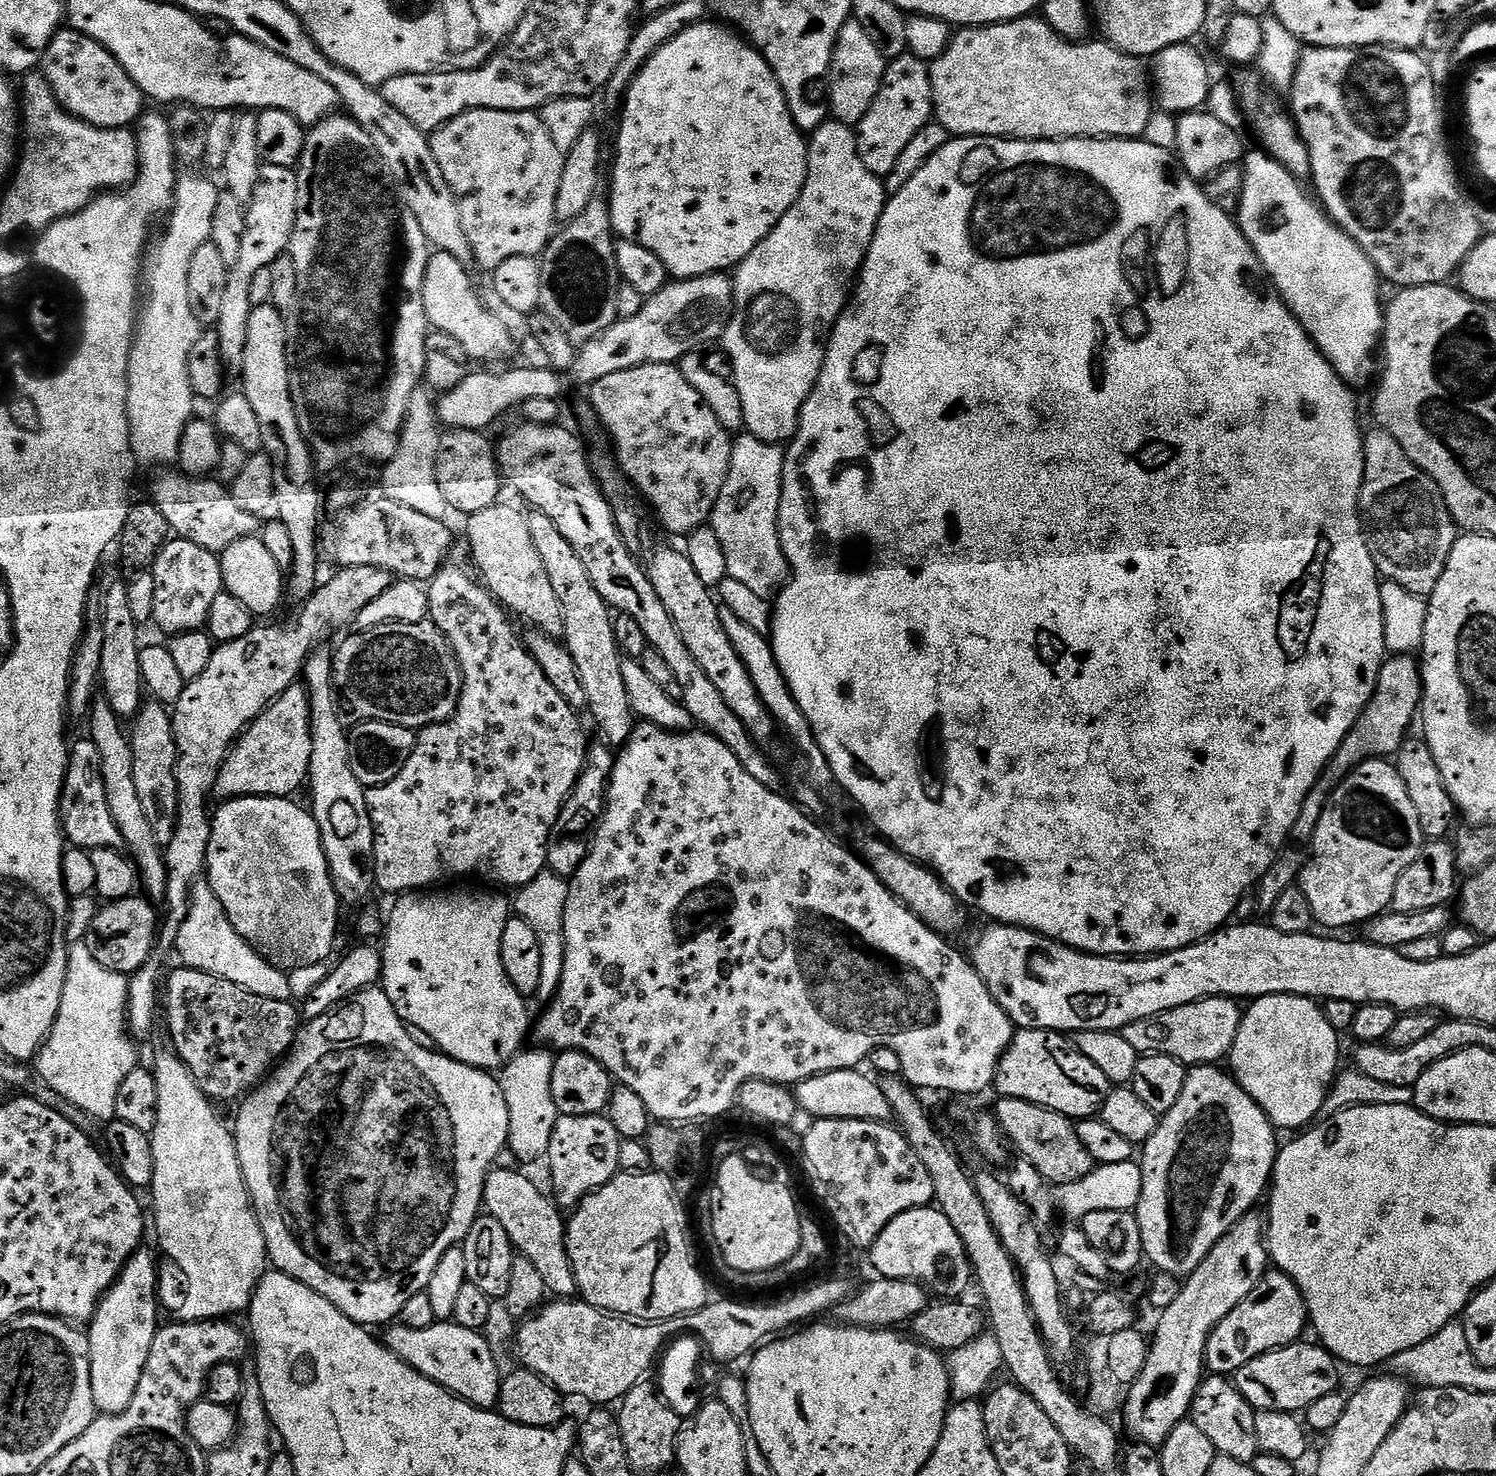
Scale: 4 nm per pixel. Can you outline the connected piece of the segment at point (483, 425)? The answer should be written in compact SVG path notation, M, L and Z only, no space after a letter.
M519 366L509 372L469 371L468 376L449 392L443 393L438 400L438 415L441 425L451 430L474 430L484 432L499 416L507 414L511 408L519 409L528 400L546 398L559 401L564 392L564 379L561 373L552 368L530 368Z

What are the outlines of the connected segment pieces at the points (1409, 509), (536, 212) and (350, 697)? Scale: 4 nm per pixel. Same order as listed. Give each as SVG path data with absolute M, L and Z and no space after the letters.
M1383 430L1364 436L1364 485L1360 491L1360 518L1364 525L1364 537L1374 558L1377 573L1385 581L1410 590L1415 596L1429 597L1446 570L1450 550L1458 539L1458 525L1452 519L1444 501L1442 490L1417 464L1408 457L1406 450L1394 442L1390 433Z
M470 110L431 133L430 143L456 196L476 264L494 270L506 258L539 257L558 224L555 202L566 155L550 138L543 119L535 111Z
M431 619L413 624L383 624L353 633L332 652L332 683L345 713L357 712L364 722L381 720L413 730L441 724L456 713L464 679L448 639Z

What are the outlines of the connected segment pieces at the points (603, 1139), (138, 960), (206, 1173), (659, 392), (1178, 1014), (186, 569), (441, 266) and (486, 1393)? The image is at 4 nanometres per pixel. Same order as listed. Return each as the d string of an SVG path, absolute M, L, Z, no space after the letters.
M607 1115L560 1116L557 1119L554 1134L550 1138L546 1164L552 1167L551 1191L561 1209L575 1209L591 1192L597 1192L606 1186L606 1182L613 1180L620 1172L620 1142L618 1130L614 1130Z
M140 894L105 903L97 911L94 922L90 922L86 937L90 954L94 954L94 958L106 966L106 970L125 974L137 972L147 962L157 942L158 912L156 916L155 908L153 901Z
M175 1051L160 1052L156 1056L154 1071L158 1082L158 1126L150 1133L152 1137L152 1149L154 1150L154 1178L150 1195L152 1195L152 1208L156 1211L156 1236L160 1239L160 1248L180 1267L180 1272L185 1276L184 1284L188 1287L188 1293L180 1304L181 1321L185 1320L218 1320L221 1318L232 1318L235 1312L247 1313L249 1304L252 1303L252 1295L263 1278L270 1261L266 1250L266 1238L262 1234L262 1226L256 1217L256 1211L252 1209L252 1199L248 1193L248 1187L242 1174L242 1166L238 1162L238 1150L236 1149L236 1138L231 1127L228 1128L220 1121L220 1116L215 1112L213 1101L208 1099L198 1082L190 1074L190 1070L180 1061Z
M643 364L630 370L618 370L607 378L598 378L598 382L591 385L590 392L592 392L590 402L594 406L594 410L599 414L600 421L604 423L620 471L627 476L633 488L643 497L647 507L649 504L656 511L656 516L664 523L665 530L673 532L674 535L680 536L680 538L686 538L694 530L705 527L711 521L712 511L718 502L718 494L722 494L722 486L728 477L734 440L730 433L720 425L718 418L714 418L714 410L710 410L710 406L706 406L702 394L698 394L698 390L694 390L694 386L690 386L690 382L686 382L686 378L682 378L680 369L676 364Z
M1211 996L1130 1022L1122 1031L1126 1042L1141 1056L1174 1058L1185 1066L1216 1066L1231 1053L1234 1038L1238 1038L1242 1008L1236 1004L1239 1003L1230 996Z
M179 538L169 539L168 545L158 554L150 569L154 578L155 627L168 632L169 637L179 636L182 632L198 632L207 625L210 606L214 598L224 591L222 566L217 553L202 550L194 542Z
M433 251L426 266L426 286L424 301L428 323L437 332L445 332L450 338L458 338L466 346L466 354L473 361L500 360L503 356L513 355L514 340L508 328L492 312L484 309L476 288L472 285L469 269L458 258L445 252Z
M396 1322L385 1332L388 1333L382 1336L382 1342L395 1356L402 1358L402 1362L406 1362L411 1368L430 1378L435 1384L441 1384L453 1396L464 1400L467 1404L473 1404L475 1408L492 1410L499 1405L501 1377L483 1331L466 1330L466 1326L458 1326L455 1322L437 1322L426 1326L426 1330L414 1330Z

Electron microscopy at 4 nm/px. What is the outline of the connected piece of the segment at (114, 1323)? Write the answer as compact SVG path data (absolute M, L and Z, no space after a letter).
M147 1250L135 1252L124 1264L120 1277L112 1283L112 1289L100 1299L95 1315L87 1325L88 1345L90 1346L90 1390L94 1394L97 1413L117 1416L134 1402L134 1390L142 1382L142 1370L146 1358L150 1358L150 1346L154 1346L156 1330L161 1323L160 1304L156 1301L156 1260Z

